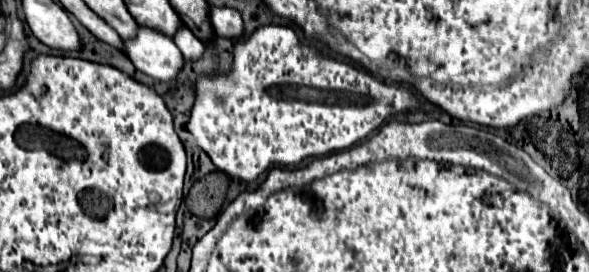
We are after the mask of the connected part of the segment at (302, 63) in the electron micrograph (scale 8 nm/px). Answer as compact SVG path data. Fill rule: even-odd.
M261 26L255 30L255 34L243 42L239 42L235 46L235 64L233 64L233 72L227 76L227 78L211 78L209 76L203 76L203 78L197 78L195 82L195 88L197 88L197 102L191 110L191 120L189 120L189 132L195 136L197 144L209 154L209 158L213 160L213 164L227 172L229 176L235 176L235 178L241 178L245 182L253 182L261 172L269 170L271 166L293 166L293 164L301 164L305 158L315 158L315 156L325 156L329 152L337 152L337 150L345 150L345 148L351 148L353 144L357 144L359 140L367 138L373 130L377 130L381 124L385 124L385 120L393 114L401 114L405 110L413 110L417 108L417 102L413 100L413 96L405 90L405 88L399 88L395 84L385 84L383 80L375 80L367 70L359 70L351 64L345 64L345 62L339 62L339 60L331 60L331 58L321 58L321 54L309 46L303 46L299 42L299 38L287 30L285 26ZM307 88L313 88L317 90L317 94L309 94L309 96L319 96L319 100L305 100L305 94L303 90Z

